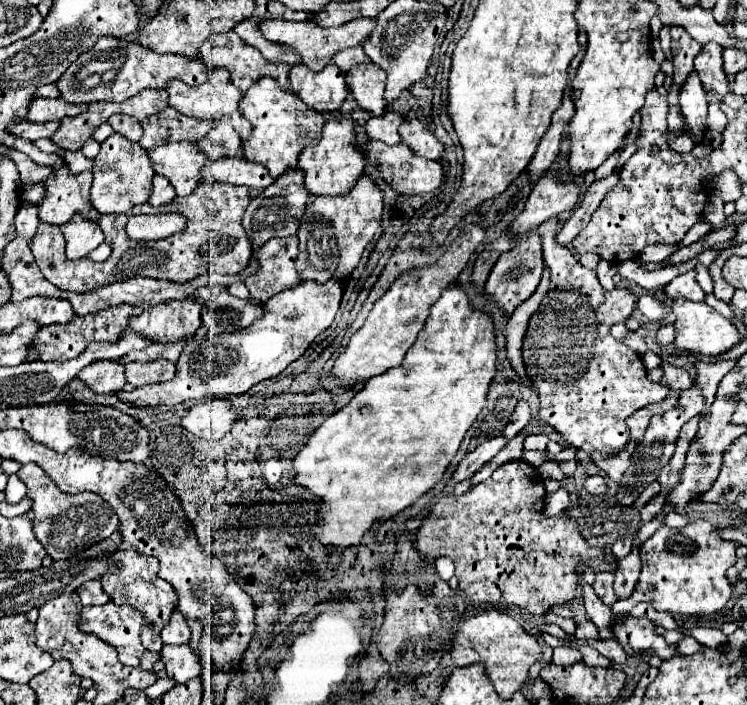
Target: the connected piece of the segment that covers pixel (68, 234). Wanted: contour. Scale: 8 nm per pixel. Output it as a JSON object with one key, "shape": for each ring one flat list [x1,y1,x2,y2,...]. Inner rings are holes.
{"shape":[[75,216,71,222,61,226,61,232,67,242,67,258,79,260,87,258,89,252,93,252,103,242,103,232,97,224]]}

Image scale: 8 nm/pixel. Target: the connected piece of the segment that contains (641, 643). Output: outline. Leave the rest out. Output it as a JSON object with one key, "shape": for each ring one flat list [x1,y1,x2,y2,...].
{"shape":[[625,616,621,622,613,624,611,630,613,630,615,638,619,640,619,644,629,644,633,650,641,652,641,650,651,648,653,654,659,656,661,660,667,660,677,654,677,646,667,644,665,638,655,632,653,622,649,622,649,620]]}

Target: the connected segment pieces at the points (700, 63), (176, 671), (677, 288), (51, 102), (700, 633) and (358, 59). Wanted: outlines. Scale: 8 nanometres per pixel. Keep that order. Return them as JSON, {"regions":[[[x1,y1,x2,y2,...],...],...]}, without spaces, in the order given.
{"regions":[[[707,42,703,44,701,52,695,56,695,72,699,74,699,80,703,82,705,88,711,88,719,94,717,96,719,102,729,92,729,82,727,82,727,76,723,74,721,52,723,48,719,44]],[[163,644,161,648,161,662,165,664,167,674,177,682,183,684,195,676,201,676,201,662,189,648,189,644,169,646]],[[687,272,687,274,681,274,677,278,673,278,667,286,665,286,665,294,671,298,671,300,677,300,677,298,687,298,687,300,693,300,693,302,703,302,705,300,705,292,703,288,697,284,695,280,695,272]],[[35,98,29,106,29,122,49,122,63,120,65,116,75,116,87,112,87,104,69,104,63,98]],[[694,628,692,637,709,648,719,648,726,645,727,637,718,628]],[[361,46,357,48,347,48,347,50,339,50,335,56,333,56,333,62,343,70,343,72,349,72,353,66,357,64,371,64,371,58,363,52]]]}

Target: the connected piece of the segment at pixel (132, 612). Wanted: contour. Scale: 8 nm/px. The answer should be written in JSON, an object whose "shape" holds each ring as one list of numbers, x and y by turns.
{"shape":[[107,602,103,606,87,606,81,610,81,616,79,616,79,628,83,632,95,634,101,640,105,640,107,644,111,644,117,650,119,660,125,666,139,666,139,662,141,662,141,656,145,652,145,648,141,646,141,638,139,638,141,626,143,626,141,612,137,612,133,606,117,606,113,602]]}

